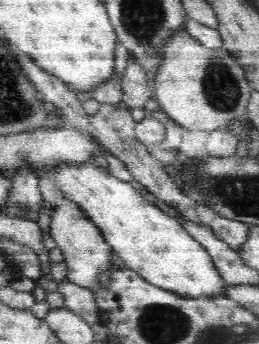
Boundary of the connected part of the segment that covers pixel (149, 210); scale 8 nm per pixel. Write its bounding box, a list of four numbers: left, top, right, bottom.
[55,165,228,301]

